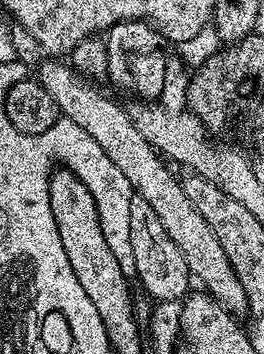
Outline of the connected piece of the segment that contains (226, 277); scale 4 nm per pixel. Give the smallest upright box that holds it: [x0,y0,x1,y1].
[37,58,248,314]

